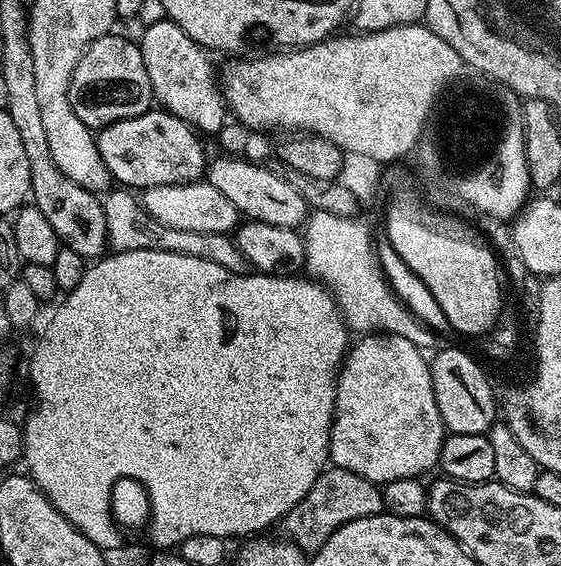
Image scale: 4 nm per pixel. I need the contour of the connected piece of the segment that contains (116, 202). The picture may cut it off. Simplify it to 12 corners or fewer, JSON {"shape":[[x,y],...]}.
{"shape":[[127,189],[102,200],[112,252],[185,253],[238,275],[231,235],[153,221]]}

